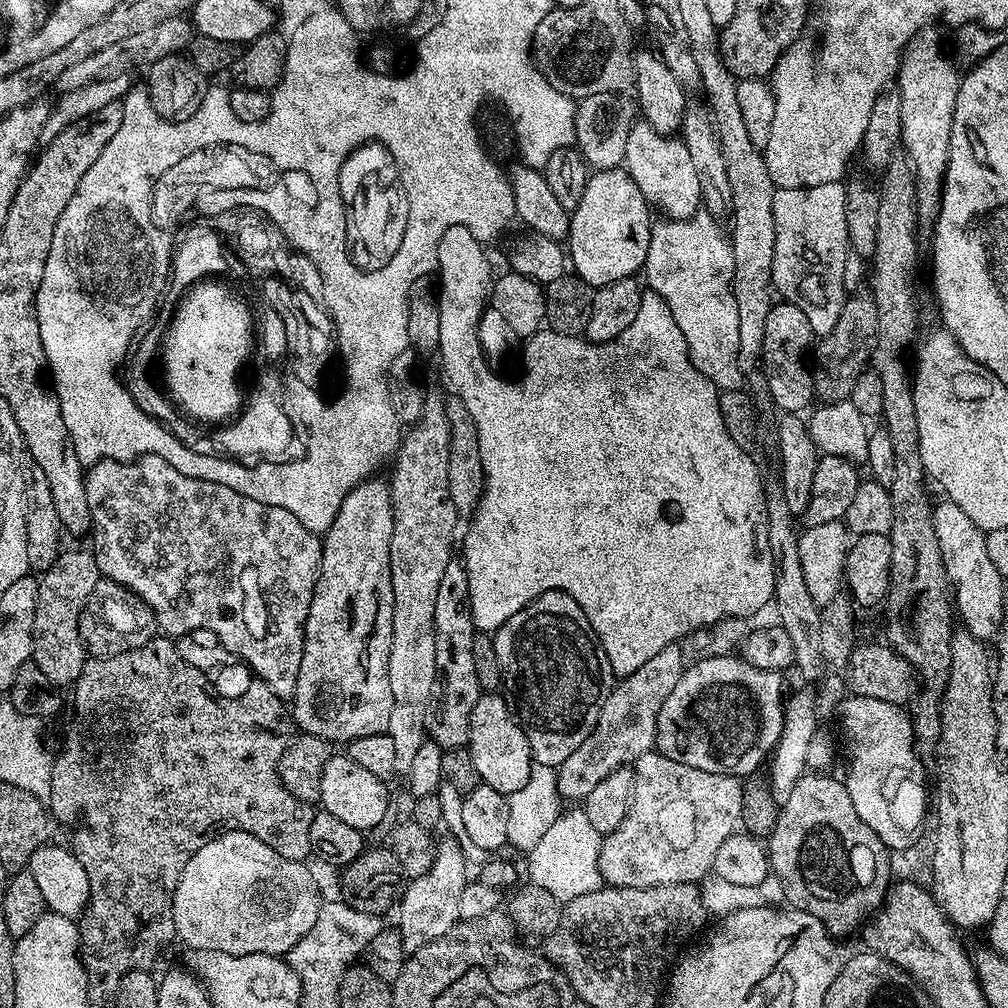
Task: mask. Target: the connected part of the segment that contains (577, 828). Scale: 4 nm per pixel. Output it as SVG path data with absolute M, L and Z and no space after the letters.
M582 808L563 811L554 825L542 834L542 839L527 853L528 878L558 898L562 904L568 903L582 894L601 887L598 858L603 839L590 823Z

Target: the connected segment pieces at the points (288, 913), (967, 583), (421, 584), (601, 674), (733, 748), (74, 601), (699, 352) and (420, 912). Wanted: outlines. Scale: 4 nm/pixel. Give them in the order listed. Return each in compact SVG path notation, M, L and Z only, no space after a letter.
M221 832L213 836L182 870L176 889L170 894L176 940L196 952L222 950L222 954L270 954L283 957L298 941L306 938L318 922L320 888L307 863L282 858L266 842L245 832Z
M940 498L932 505L932 521L934 522L934 534L938 538L938 550L942 554L942 562L944 569L948 575L950 585L950 595L954 601L954 612L962 623L963 631L969 632L974 638L990 642L997 639L1000 630L1000 619L1006 611L1004 604L1004 584L1005 577L998 574L998 570L994 570L994 565L990 563L990 558L986 555L986 542L984 541L984 532L978 526L974 526L974 522L970 522L970 518L966 518L962 506L958 506L954 501L947 498Z
M429 391L424 398L422 418L403 433L391 465L390 487L394 510L394 534L390 538L390 578L394 590L394 622L390 638L390 726L386 735L394 738L396 767L407 770L418 746L426 739L428 713L434 703L436 663L434 662L434 602L438 598L438 582L448 563L454 559L452 539L456 536L458 517L448 489L448 459L450 458L450 426L444 409L445 393Z
M547 592L531 600L525 608L518 610L518 614L514 614L514 618L496 629L492 641L502 670L500 683L503 695L530 742L533 761L556 768L566 762L582 742L586 742L598 722L598 714L602 714L606 698L612 693L614 673L604 646L594 634L586 614L582 614L582 606L578 606L578 602L565 592Z
M736 654L689 663L682 678L678 678L678 686L670 690L666 702L662 702L662 710L658 710L655 747L666 758L694 766L694 770L745 778L769 759L783 732L786 715L784 678L779 672L758 670Z
M68 550L61 551L60 557L54 562L54 566L50 566L39 577L40 585L38 586L38 602L36 603L36 609L34 610L34 630L32 631L32 659L31 663L38 666L38 670L42 670L42 674L46 674L46 678L50 678L50 682L54 682L57 686L75 685L76 679L82 674L82 666L86 659L86 649L82 638L80 637L80 615L82 610L86 606L86 602L90 598L90 594L94 590L94 586L98 586L98 582L101 579L100 571L96 565L96 556L91 551L85 550L85 552L68 552Z
M697 211L689 220L660 218L653 223L650 246L644 253L643 279L647 287L670 306L670 314L684 335L686 354L693 369L711 387L725 392L745 383L738 370L738 307L734 300L732 275L734 254L731 239L720 229L721 221Z
M453 838L445 839L441 839L436 845L436 857L430 870L426 870L426 874L416 880L408 880L404 894L400 897L398 931L405 953L416 952L422 946L434 942L434 938L442 938L442 934L446 934L460 920L458 902L462 890L470 882L470 864L465 860L458 841Z

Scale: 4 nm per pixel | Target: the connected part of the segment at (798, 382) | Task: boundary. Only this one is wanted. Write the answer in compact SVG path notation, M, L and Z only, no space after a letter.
M787 302L773 303L766 316L765 337L762 341L762 367L768 383L767 399L773 400L784 414L800 414L814 404L816 387L812 381L813 365L810 353L814 348L814 334L810 322L798 306Z

